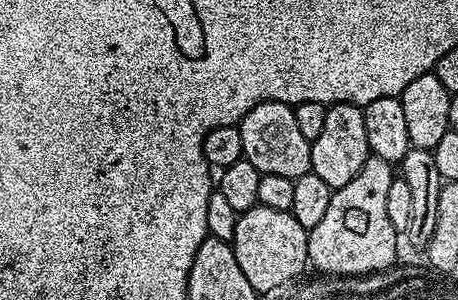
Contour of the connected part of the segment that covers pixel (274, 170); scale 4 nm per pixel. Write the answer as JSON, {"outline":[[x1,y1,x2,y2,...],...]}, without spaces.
{"outline":[[282,102,255,104,239,123,243,138,243,157,255,164,258,172,271,176,298,178,311,171,311,143,295,121,293,107]]}

